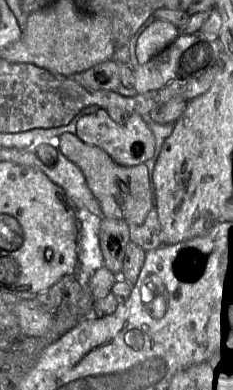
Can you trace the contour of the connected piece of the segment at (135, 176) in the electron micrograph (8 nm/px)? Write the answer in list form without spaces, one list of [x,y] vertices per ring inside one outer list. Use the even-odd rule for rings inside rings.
[[[73,133],[59,137],[59,148],[75,163],[85,176],[86,183],[99,202],[102,217],[124,220],[128,225],[140,225],[153,208],[148,168],[145,163],[124,166],[116,163],[103,149],[84,143]]]

